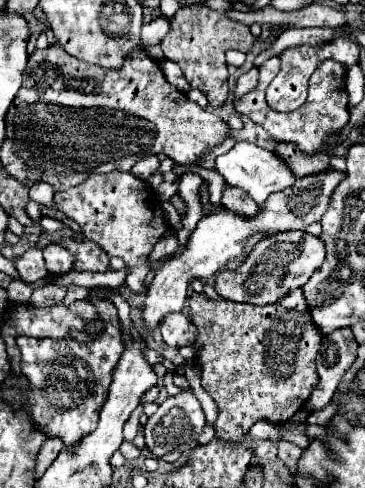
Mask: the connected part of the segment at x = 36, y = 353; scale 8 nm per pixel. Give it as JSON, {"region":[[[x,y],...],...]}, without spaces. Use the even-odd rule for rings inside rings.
{"region":[[[88,296],[88,300],[94,304],[100,320],[104,322],[102,336],[88,342],[78,342],[74,338],[16,338],[16,344],[22,352],[22,374],[28,378],[26,412],[32,420],[32,426],[44,432],[48,438],[60,438],[68,448],[76,446],[84,436],[96,430],[100,408],[108,398],[112,370],[124,350],[116,306],[108,298]]]}

